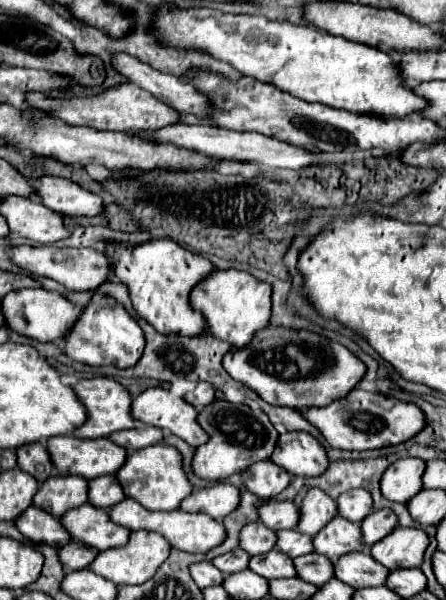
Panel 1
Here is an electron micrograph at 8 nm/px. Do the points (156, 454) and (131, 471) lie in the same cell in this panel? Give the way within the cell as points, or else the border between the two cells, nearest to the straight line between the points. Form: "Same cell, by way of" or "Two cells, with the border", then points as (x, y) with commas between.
Same cell, by way of (129, 468)

